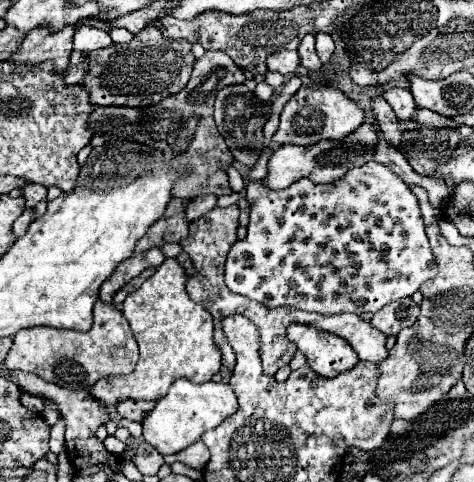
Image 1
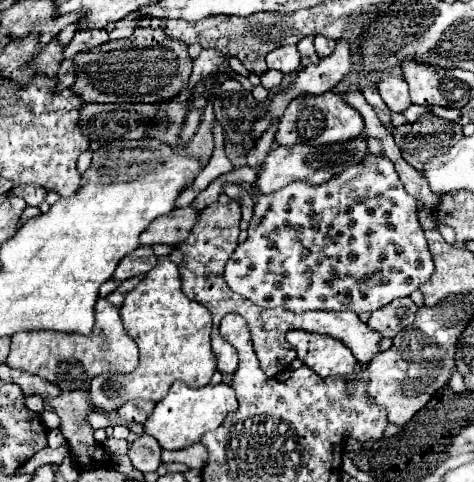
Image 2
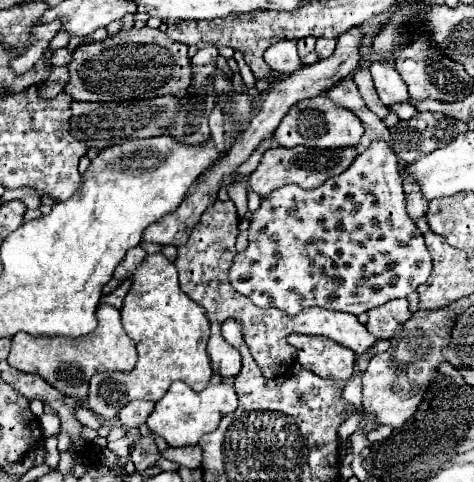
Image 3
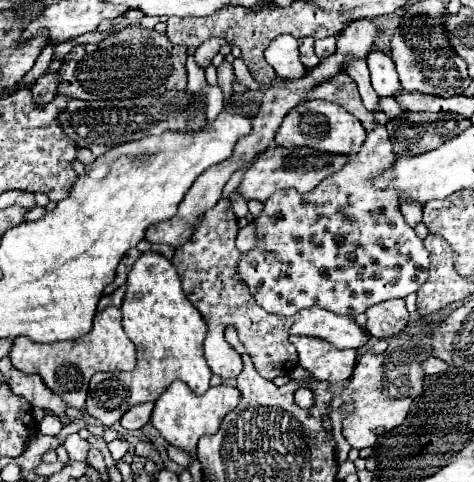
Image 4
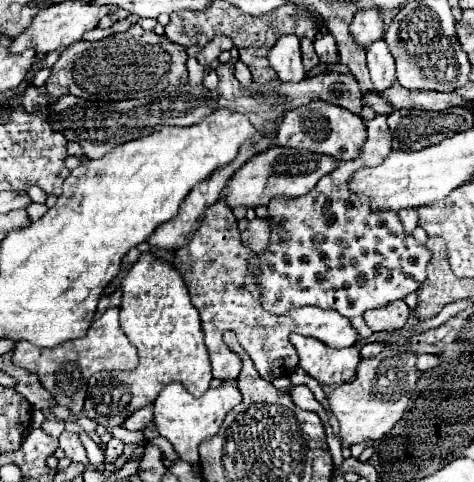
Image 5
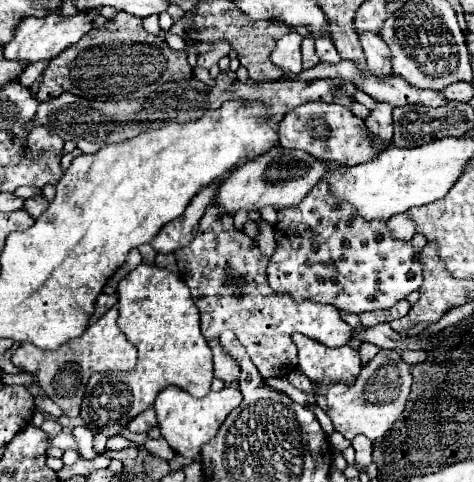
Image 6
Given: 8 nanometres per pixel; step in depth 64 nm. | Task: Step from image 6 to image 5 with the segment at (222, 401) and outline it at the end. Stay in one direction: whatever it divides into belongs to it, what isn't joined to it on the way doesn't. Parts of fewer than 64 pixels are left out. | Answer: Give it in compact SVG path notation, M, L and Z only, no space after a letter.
M172 382L164 386L164 390L154 402L154 424L160 436L164 436L174 446L174 450L182 460L190 464L198 464L198 444L212 438L218 432L226 414L234 406L238 406L240 400L242 400L242 394L234 384L222 384L220 388L210 388L204 396L194 398L186 392L182 384Z

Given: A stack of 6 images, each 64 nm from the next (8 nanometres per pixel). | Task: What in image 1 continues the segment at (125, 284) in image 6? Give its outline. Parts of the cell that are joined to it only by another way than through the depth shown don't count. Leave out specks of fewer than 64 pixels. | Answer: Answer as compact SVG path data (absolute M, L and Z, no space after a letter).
M166 258L156 272L124 300L122 314L138 340L140 360L132 374L104 376L92 386L90 392L102 406L116 406L124 400L160 400L178 378L204 384L220 372L220 350L212 340L212 316L204 306L188 298L184 284L184 268L176 258Z

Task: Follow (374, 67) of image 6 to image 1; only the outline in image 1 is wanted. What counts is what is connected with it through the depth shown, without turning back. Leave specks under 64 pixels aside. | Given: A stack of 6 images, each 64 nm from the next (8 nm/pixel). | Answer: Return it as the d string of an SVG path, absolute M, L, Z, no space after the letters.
M392 86L392 88L386 88L382 96L384 96L384 100L392 106L394 114L396 114L398 118L406 118L406 120L408 120L408 118L412 116L416 104L414 104L414 100L412 100L412 94L410 94L406 88L402 88L402 86Z

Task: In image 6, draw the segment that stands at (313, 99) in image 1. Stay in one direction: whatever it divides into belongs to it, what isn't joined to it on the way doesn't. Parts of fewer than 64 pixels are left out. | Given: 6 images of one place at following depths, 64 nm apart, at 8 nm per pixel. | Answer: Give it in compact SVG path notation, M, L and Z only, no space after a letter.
M308 102L288 112L280 122L278 132L280 132L280 146L304 150L322 162L348 166L348 164L374 160L374 140L372 140L372 134L368 134L364 120L354 116L348 108L340 104Z

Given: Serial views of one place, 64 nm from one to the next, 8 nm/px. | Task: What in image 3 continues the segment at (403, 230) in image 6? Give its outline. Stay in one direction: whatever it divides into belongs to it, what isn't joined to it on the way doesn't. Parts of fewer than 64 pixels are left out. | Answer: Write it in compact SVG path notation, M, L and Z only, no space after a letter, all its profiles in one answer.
M404 182L404 192L406 192L406 212L414 222L418 222L418 218L422 218L426 214L428 200L422 198L420 188L412 182Z

